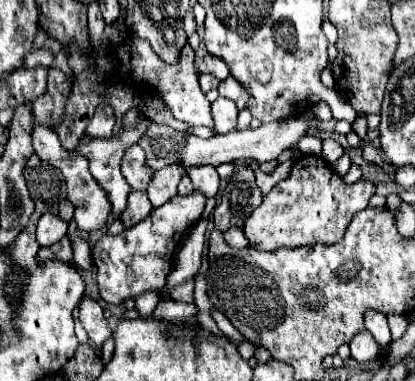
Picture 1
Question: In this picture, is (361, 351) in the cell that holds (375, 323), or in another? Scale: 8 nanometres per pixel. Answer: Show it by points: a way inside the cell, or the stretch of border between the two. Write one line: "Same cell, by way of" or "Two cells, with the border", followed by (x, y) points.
Two cells, with the border (365, 330), (370, 331), (370, 333), (374, 336), (376, 343), (378, 343), (378, 345), (381, 346), (383, 350)

